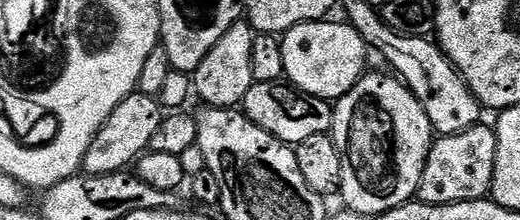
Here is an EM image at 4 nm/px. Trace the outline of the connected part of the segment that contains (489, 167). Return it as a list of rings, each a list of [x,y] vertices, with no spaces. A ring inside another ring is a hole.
[[[479,122],[473,128],[464,130],[460,134],[438,136],[430,145],[430,153],[424,166],[424,174],[420,178],[417,199],[433,204],[444,202],[468,202],[469,200],[484,200],[491,195],[490,187],[494,181],[496,170],[496,146],[498,134],[493,127],[485,128],[485,123]]]

